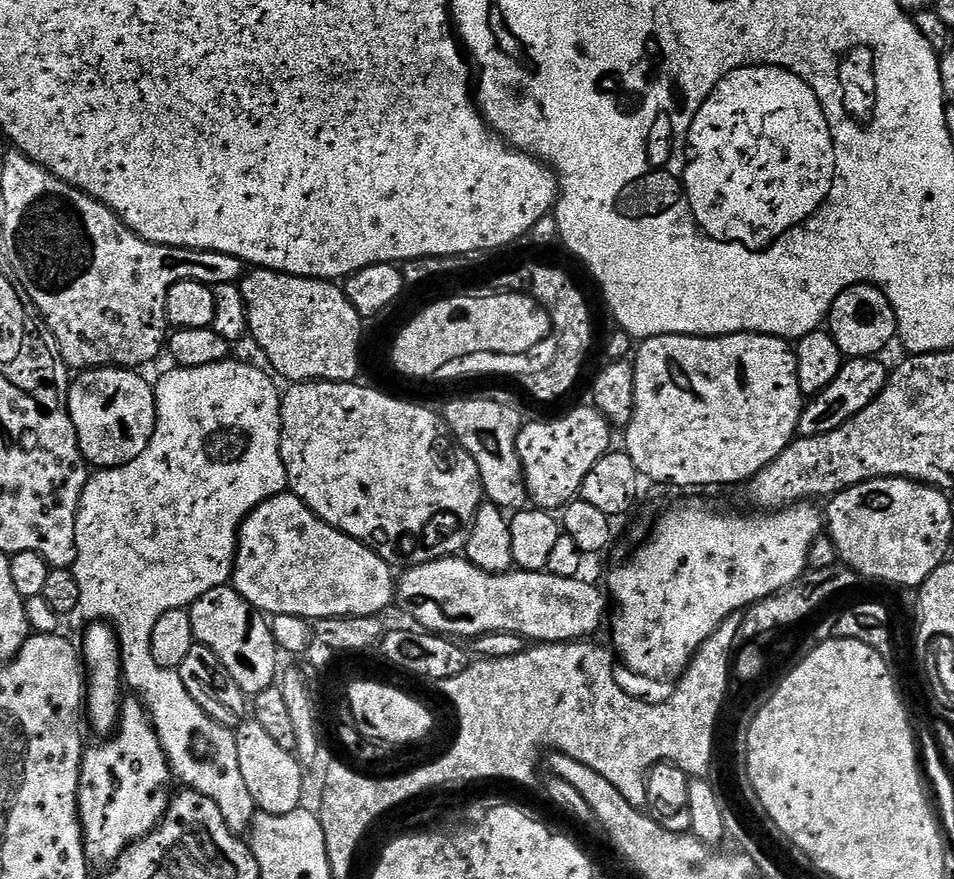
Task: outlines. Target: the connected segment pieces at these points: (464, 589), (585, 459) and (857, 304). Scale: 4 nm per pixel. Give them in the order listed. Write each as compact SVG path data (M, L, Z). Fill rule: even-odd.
M459 555L448 556L445 560L435 560L425 564L413 564L408 572L398 580L396 600L414 619L421 629L435 632L449 638L475 638L493 632L511 632L524 637L528 642L562 644L584 642L600 628L610 612L610 600L603 587L595 588L585 578L572 579L556 576L547 570L542 572L521 572L513 570L494 574L474 566L467 558Z
M595 406L576 408L557 420L525 423L518 434L516 449L531 503L545 510L560 510L577 499L586 474L594 470L594 462L613 447L612 433L612 424Z
M855 284L838 298L834 298L828 311L827 331L832 333L834 342L838 342L840 351L848 358L876 358L891 340L897 339L896 311L890 306L886 294L874 284Z

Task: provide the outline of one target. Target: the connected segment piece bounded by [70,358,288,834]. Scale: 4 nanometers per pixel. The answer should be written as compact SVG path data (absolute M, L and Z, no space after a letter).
M235 358L219 360L210 366L194 366L193 368L172 366L169 367L169 369L169 372L166 373L160 381L155 381L154 384L154 391L156 393L156 433L150 438L150 442L146 446L146 450L142 450L142 454L138 454L138 458L134 458L128 464L123 464L117 468L101 468L93 471L91 475L89 475L86 486L84 487L84 493L82 494L80 505L78 506L78 518L76 519L76 563L71 567L74 578L78 582L78 594L80 595L80 601L78 602L78 606L75 608L75 610L72 611L70 623L72 623L77 630L83 629L89 624L97 623L97 621L107 622L112 625L116 634L116 639L120 641L120 667L122 669L123 683L127 685L127 687L129 684L129 686L137 692L133 693L139 697L144 707L147 708L148 715L152 717L152 725L158 734L158 738L162 742L162 750L168 756L168 765L170 765L172 768L173 777L175 777L177 781L181 780L181 785L193 788L193 790L196 792L206 794L206 798L210 798L210 802L214 802L214 806L218 806L218 810L222 810L222 818L226 818L226 822L230 826L230 830L237 834L244 834L251 829L252 819L255 818L258 809L256 807L256 803L254 802L254 798L250 798L250 790L246 787L246 781L244 781L242 778L242 766L240 763L238 763L238 742L236 741L235 731L233 731L231 728L227 728L226 726L222 726L214 718L210 718L206 714L206 710L202 710L202 706L198 706L198 702L194 702L194 698L190 698L190 694L187 692L186 686L182 683L182 678L180 677L180 673L177 671L177 669L163 668L162 666L158 666L158 662L154 662L154 654L150 650L150 634L154 634L154 626L157 624L158 618L162 618L162 614L166 614L175 608L187 609L190 605L192 605L193 602L195 602L195 600L202 598L202 594L207 594L209 590L214 590L215 588L225 587L225 585L231 581L232 561L236 559L236 539L240 533L242 522L251 514L251 512L255 510L255 508L257 508L257 506L259 506L259 504L266 502L270 498L280 495L281 492L288 488L286 466L282 462L282 454L280 453L280 401L282 399L282 392L281 389L276 389L275 382L277 383L277 381L273 379L273 377L269 375L267 371L264 373L262 369L255 368L255 366L252 364L243 364L242 361L235 360Z

